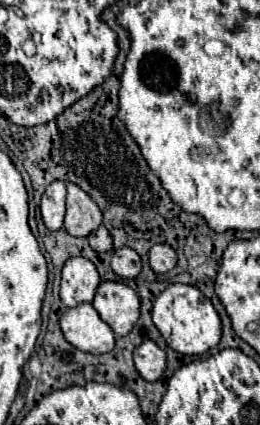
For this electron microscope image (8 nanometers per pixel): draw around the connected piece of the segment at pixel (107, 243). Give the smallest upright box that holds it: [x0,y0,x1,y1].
[88,225,112,251]

